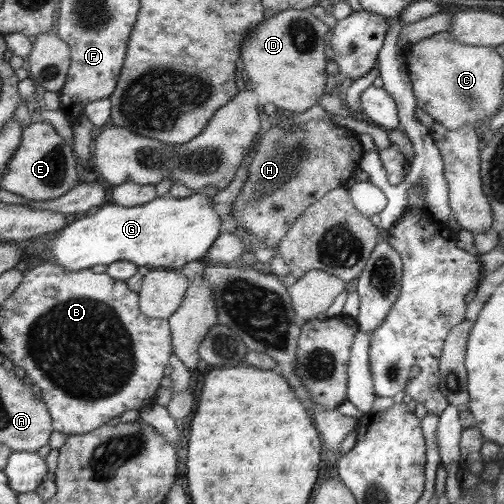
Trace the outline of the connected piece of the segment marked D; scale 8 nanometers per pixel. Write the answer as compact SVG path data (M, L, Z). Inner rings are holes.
M288 9L279 11L270 18L264 18L256 28L252 28L246 38L240 42L240 59L244 63L245 79L254 84L254 91L260 98L260 103L272 103L280 112L294 114L306 112L320 100L326 90L326 67L329 59L329 39L332 29L323 20L314 16L309 10Z

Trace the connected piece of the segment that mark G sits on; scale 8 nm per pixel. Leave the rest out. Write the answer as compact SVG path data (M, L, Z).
M194 193L186 198L168 195L154 198L140 206L122 206L111 203L101 205L92 215L74 220L57 231L52 239L50 254L64 271L77 272L96 265L113 262L133 262L149 270L179 270L187 262L203 260L218 233L222 220L208 193Z

